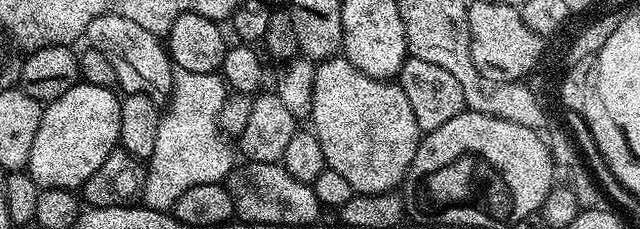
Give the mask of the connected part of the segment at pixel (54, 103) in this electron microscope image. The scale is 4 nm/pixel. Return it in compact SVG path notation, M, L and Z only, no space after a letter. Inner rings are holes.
M78 82L66 94L57 100L47 101L38 134L34 137L34 150L30 150L27 171L40 188L83 189L84 183L91 178L94 170L106 162L111 152L117 151L120 143L119 116L121 97L115 96L112 88L103 88L97 84Z

